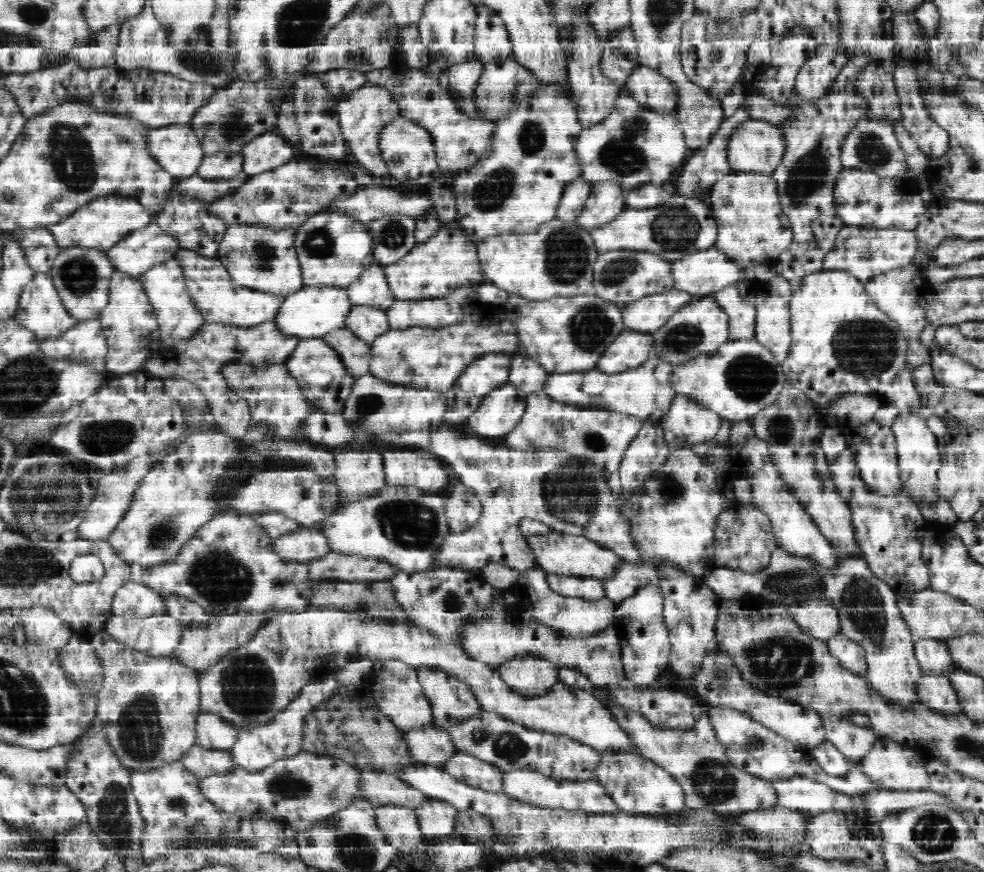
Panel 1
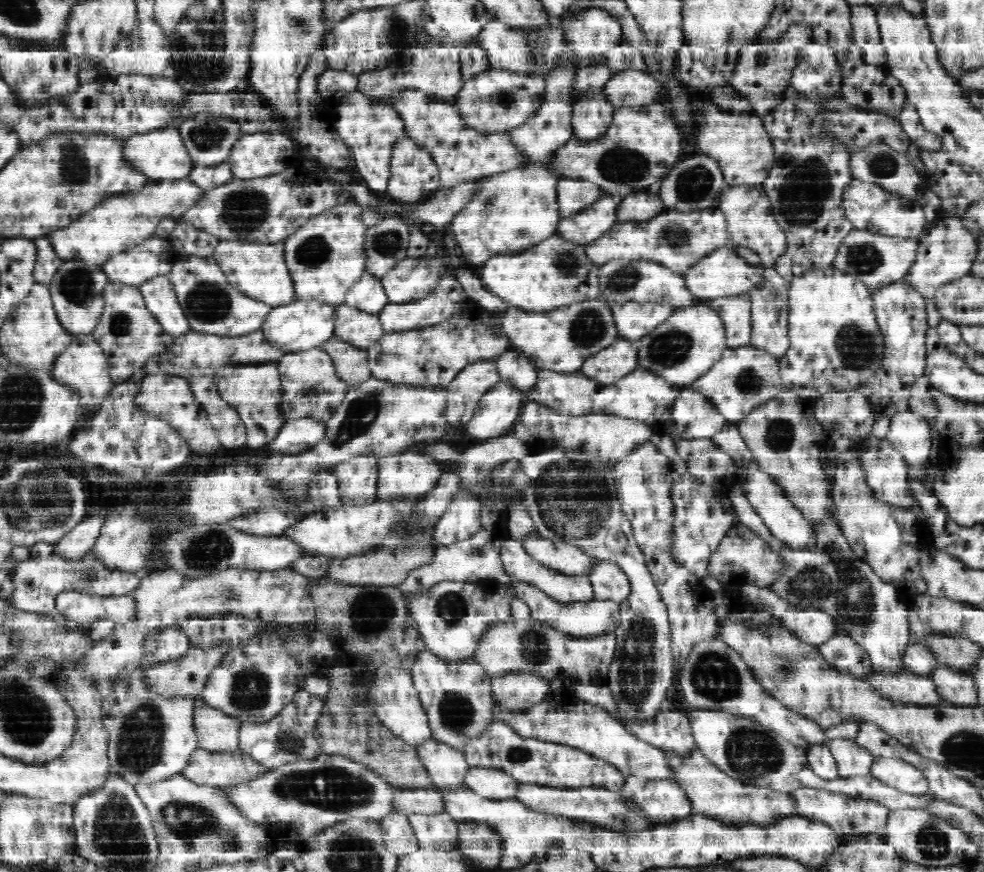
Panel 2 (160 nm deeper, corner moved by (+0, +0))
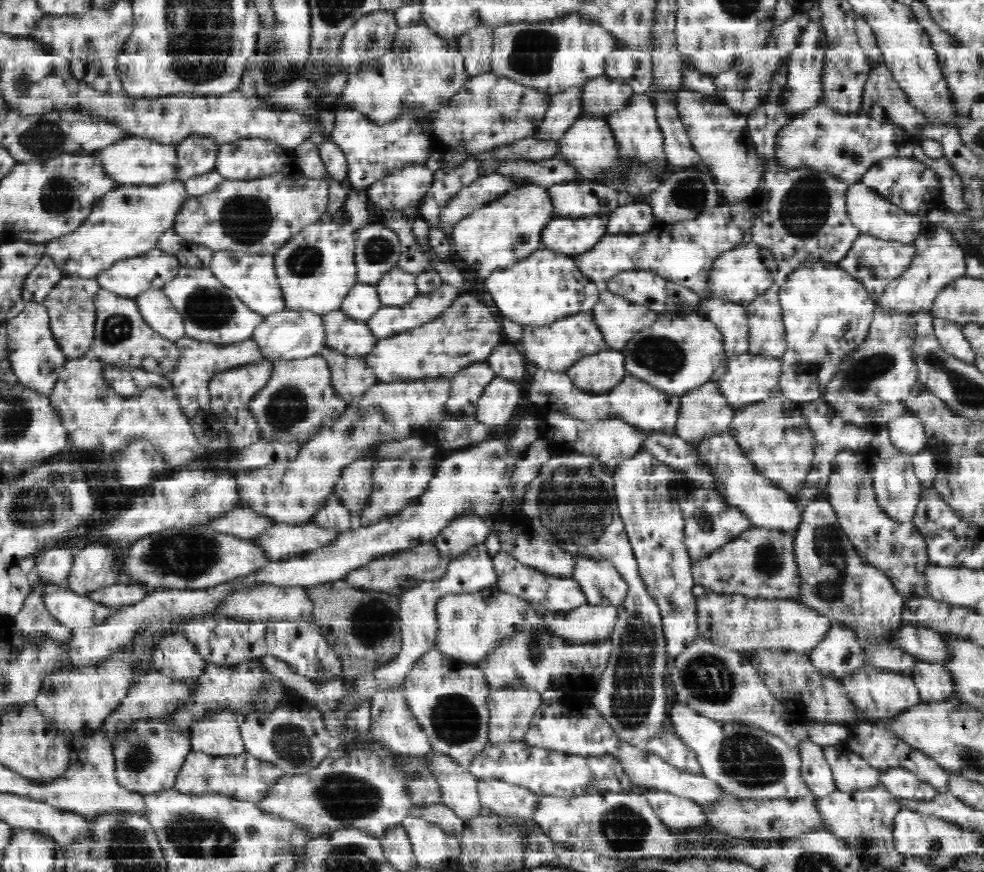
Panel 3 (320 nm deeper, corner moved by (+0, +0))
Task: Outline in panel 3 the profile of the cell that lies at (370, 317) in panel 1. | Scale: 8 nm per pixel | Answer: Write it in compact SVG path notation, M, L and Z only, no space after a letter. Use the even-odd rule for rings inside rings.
M341 309L323 316L325 346L352 358L366 356L379 341L366 321L350 319Z

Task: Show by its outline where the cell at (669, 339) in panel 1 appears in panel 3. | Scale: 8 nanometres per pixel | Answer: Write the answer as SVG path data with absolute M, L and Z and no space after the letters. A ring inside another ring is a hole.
M696 311L673 316L661 314L656 322L636 333L622 351L628 375L679 397L710 381L714 370L726 359L723 334Z

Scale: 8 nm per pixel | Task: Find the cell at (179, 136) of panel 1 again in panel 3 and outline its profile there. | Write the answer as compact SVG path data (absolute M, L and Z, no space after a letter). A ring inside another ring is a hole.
M126 136L122 140L110 143L98 150L99 158L102 158L104 171L119 186L124 184L162 184L174 181L179 176L179 159L177 158L178 144L175 142L156 142L152 138L140 138L139 136Z

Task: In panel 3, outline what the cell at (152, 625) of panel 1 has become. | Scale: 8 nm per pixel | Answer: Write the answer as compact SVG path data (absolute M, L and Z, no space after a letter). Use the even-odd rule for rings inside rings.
M181 630L162 637L155 644L151 658L154 669L172 680L197 678L208 665Z

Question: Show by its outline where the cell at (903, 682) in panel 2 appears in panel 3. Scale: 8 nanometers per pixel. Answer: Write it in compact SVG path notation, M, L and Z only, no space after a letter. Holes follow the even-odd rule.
M865 665L863 669L855 670L847 677L840 678L847 697L854 703L855 710L863 711L870 722L879 722L884 718L894 718L901 712L921 703L919 690L914 679L907 673L894 672Z

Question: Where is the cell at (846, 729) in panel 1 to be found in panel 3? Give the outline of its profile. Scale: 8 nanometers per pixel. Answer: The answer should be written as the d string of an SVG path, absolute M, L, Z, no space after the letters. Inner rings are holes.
M845 742L823 747L838 790L854 792L881 784L880 770L870 766L860 755L854 754Z

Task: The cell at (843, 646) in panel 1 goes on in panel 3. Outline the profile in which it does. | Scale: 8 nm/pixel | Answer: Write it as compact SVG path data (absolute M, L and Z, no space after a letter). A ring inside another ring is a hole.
M833 624L818 646L810 651L812 665L821 674L830 677L847 677L855 670L868 665L868 656L864 655L858 636L848 627Z

